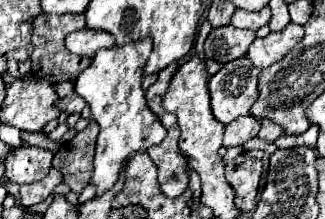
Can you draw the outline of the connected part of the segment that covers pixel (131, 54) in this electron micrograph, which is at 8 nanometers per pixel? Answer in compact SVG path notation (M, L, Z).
M140 39L124 47L100 49L94 55L90 67L82 71L74 81L76 93L88 103L88 107L92 109L92 119L100 125L92 171L92 185L96 189L96 197L114 187L130 155L138 151L148 151L152 145L162 143L162 139L166 137L166 129L162 127L160 119L148 109L144 91L140 87L144 75L142 67L150 51L152 51L150 39Z

